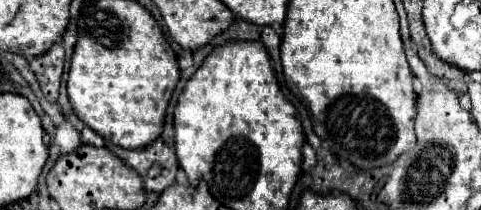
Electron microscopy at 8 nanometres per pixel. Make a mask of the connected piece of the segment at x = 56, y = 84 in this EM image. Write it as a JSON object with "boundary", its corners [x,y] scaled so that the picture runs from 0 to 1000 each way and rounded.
{"boundary":[[[114,205],[89,271],[64,281],[64,329],[77,357],[77,386],[85,405],[89,452],[106,490],[119,481],[119,462],[123,462],[131,300],[135,300],[135,252],[131,252],[131,214],[127,205]]]}

